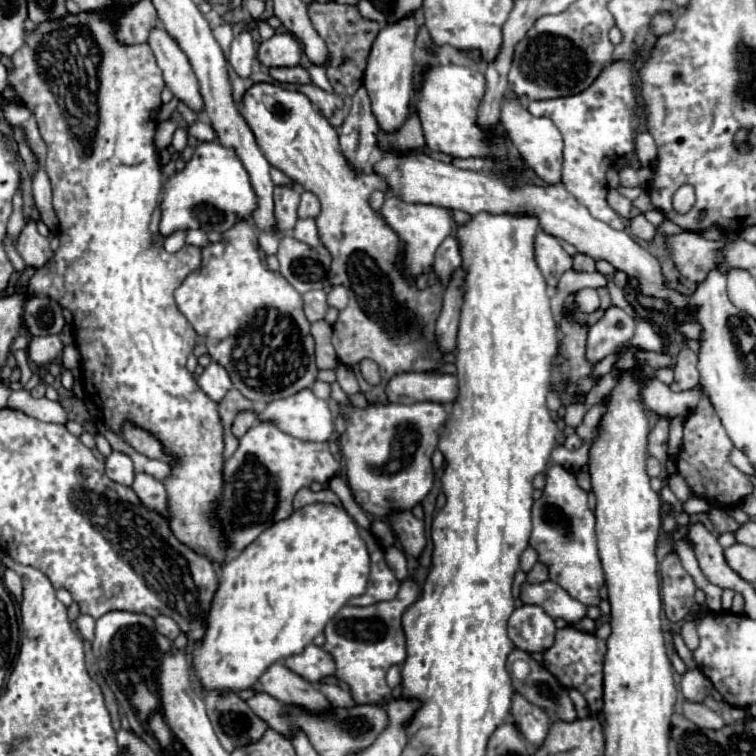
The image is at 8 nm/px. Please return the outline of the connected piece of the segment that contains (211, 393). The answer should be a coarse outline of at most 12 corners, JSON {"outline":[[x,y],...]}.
{"outline":[[209,363],[197,385],[219,403],[231,379],[219,363]]}

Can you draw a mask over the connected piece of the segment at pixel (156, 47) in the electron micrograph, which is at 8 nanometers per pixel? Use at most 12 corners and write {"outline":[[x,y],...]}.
{"outline":[[161,27],[147,43],[173,95],[201,111],[197,77],[179,43]]}

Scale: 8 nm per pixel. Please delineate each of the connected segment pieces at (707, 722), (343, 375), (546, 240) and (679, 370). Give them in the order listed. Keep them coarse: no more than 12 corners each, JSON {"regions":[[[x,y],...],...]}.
{"regions":[[[683,701],[683,715],[703,729],[721,729],[721,715],[703,703]],[[347,365],[335,369],[337,383],[347,395],[359,391],[353,371]],[[545,231],[535,237],[535,259],[549,283],[571,269],[559,239]],[[681,349],[675,363],[673,391],[699,385],[697,353]]]}

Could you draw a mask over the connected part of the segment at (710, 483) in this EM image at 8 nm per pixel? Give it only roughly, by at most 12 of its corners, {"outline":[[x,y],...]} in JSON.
{"outline":[[707,397],[685,421],[677,471],[717,507],[753,483],[729,461],[733,443]]}

